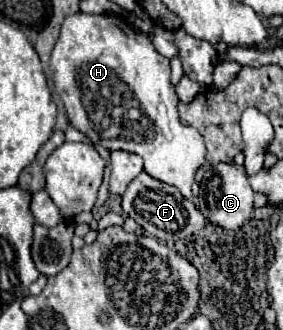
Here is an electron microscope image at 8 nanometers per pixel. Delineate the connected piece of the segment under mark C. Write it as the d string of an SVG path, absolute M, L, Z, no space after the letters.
M217 163L203 173L199 183L199 203L197 209L205 215L207 221L225 229L225 231L239 231L253 213L253 189L247 181L247 173L241 167L231 163Z

